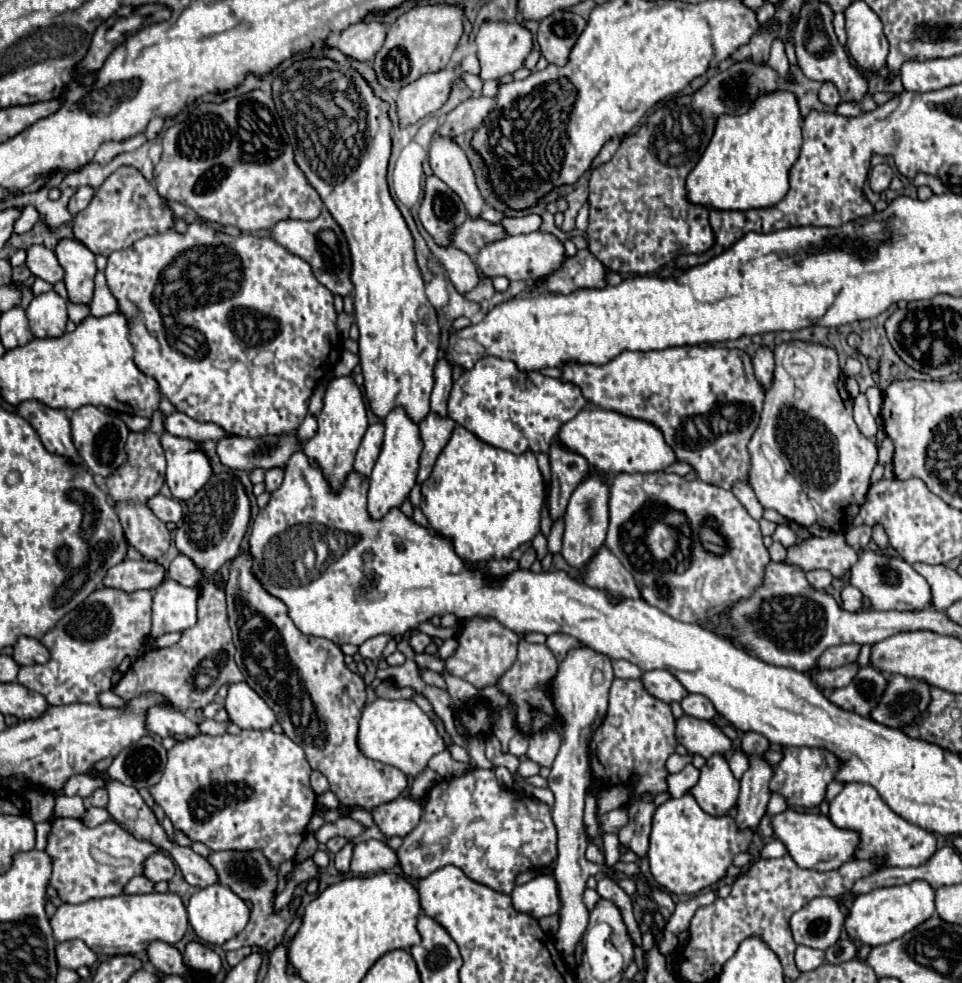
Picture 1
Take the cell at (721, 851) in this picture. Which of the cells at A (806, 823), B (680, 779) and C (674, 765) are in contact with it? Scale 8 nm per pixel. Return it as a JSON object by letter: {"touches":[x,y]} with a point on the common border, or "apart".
{"A":"apart","B":{"touches":[680,797]},"C":"apart"}

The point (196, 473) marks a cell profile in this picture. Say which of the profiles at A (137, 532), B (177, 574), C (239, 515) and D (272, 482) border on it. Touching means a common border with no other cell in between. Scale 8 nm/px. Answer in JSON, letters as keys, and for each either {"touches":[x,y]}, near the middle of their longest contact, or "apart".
{"A":{"touches":[164,456]},"B":"apart","C":{"touches":[199,488]},"D":"apart"}

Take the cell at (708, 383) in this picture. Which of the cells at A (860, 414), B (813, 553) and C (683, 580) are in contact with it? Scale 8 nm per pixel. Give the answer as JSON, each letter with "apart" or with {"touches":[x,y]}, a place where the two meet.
{"A":"apart","B":"apart","C":{"touches":[713,484]}}

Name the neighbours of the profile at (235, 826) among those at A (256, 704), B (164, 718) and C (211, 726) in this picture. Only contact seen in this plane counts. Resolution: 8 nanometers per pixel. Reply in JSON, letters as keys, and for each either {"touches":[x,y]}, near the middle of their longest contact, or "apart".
{"A":{"touches":[255,729]},"B":{"touches":[189,737]},"C":{"touches":[213,735]}}

